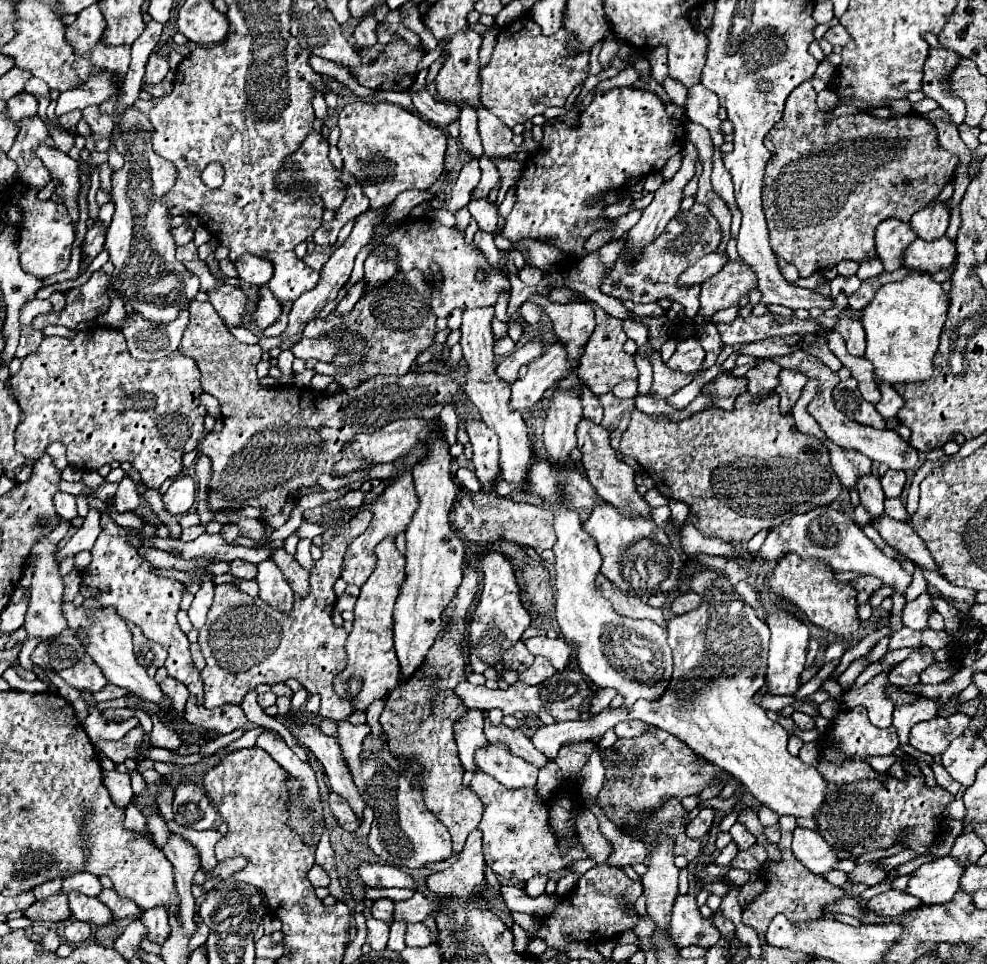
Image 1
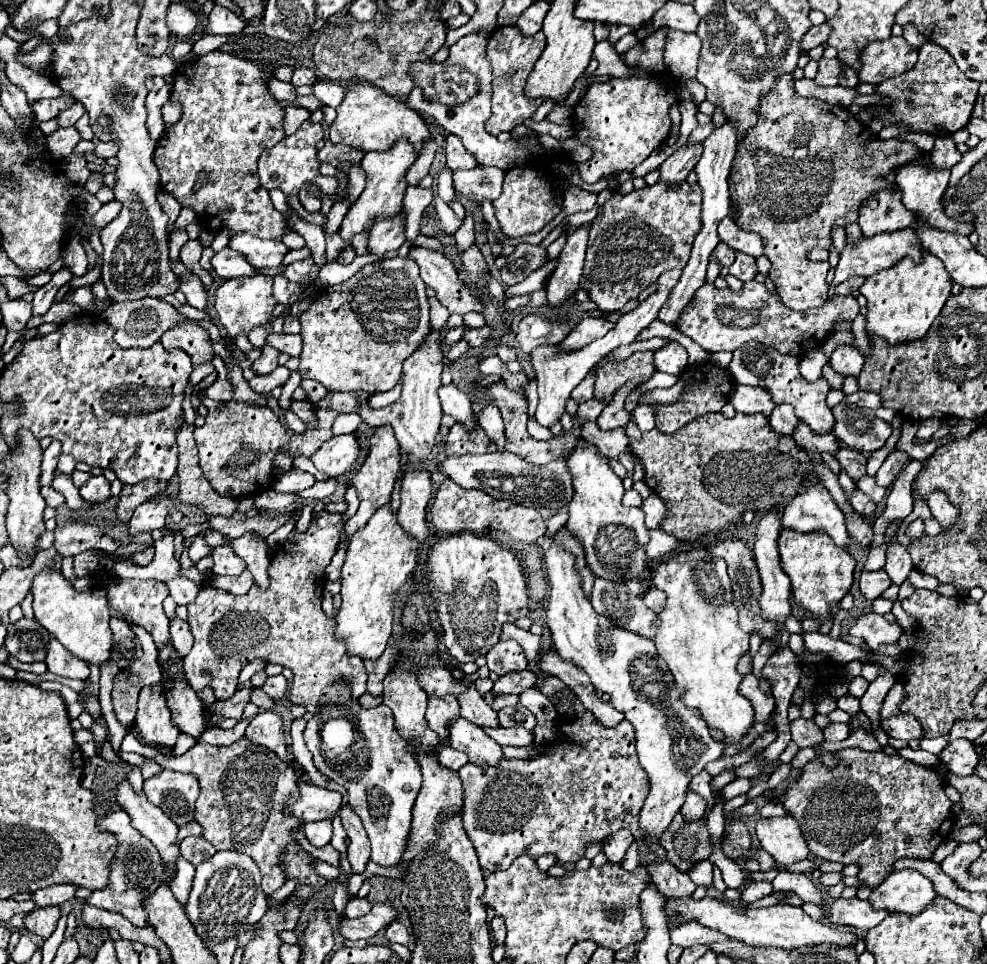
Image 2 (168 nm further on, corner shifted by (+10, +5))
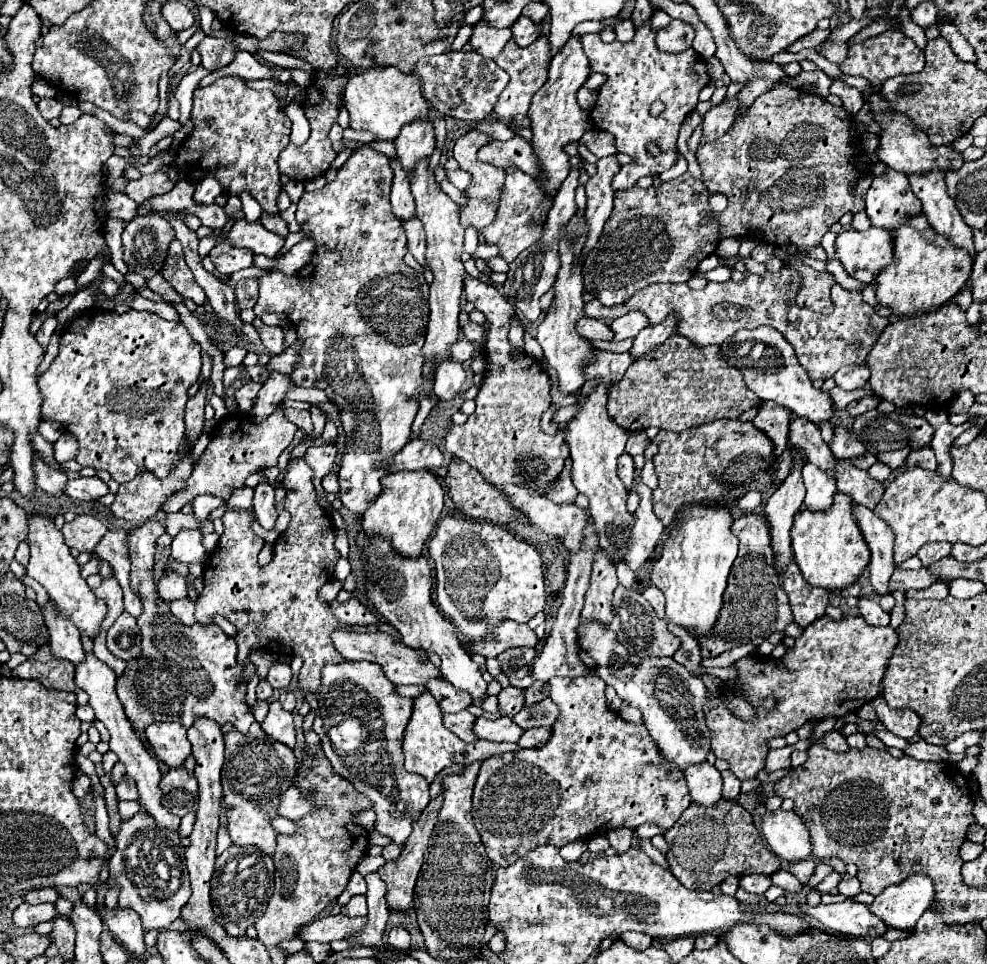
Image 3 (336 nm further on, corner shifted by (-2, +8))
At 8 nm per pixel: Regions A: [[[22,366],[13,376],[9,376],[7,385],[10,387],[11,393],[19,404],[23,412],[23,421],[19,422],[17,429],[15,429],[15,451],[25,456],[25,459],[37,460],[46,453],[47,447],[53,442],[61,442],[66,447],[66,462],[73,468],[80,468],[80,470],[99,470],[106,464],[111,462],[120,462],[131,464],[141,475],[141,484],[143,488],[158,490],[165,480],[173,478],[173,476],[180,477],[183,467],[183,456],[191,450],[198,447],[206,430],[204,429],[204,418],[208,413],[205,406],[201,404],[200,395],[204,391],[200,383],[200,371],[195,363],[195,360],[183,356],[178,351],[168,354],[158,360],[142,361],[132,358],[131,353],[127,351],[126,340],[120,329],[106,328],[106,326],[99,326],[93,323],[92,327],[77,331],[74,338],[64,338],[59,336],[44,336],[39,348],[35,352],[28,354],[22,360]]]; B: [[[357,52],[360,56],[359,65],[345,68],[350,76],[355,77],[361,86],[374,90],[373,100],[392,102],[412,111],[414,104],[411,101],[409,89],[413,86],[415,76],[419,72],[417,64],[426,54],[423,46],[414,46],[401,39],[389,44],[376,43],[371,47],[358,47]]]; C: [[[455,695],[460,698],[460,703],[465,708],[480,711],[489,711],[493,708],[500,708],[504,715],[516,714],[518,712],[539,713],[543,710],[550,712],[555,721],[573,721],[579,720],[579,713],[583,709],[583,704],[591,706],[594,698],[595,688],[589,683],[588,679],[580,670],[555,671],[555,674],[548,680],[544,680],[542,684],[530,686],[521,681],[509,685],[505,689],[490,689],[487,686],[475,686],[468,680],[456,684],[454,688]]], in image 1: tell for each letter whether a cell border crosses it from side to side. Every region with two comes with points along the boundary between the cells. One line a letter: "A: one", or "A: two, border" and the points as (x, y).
A: one
B: two, border (374, 91), (377, 89), (408, 91)
C: one

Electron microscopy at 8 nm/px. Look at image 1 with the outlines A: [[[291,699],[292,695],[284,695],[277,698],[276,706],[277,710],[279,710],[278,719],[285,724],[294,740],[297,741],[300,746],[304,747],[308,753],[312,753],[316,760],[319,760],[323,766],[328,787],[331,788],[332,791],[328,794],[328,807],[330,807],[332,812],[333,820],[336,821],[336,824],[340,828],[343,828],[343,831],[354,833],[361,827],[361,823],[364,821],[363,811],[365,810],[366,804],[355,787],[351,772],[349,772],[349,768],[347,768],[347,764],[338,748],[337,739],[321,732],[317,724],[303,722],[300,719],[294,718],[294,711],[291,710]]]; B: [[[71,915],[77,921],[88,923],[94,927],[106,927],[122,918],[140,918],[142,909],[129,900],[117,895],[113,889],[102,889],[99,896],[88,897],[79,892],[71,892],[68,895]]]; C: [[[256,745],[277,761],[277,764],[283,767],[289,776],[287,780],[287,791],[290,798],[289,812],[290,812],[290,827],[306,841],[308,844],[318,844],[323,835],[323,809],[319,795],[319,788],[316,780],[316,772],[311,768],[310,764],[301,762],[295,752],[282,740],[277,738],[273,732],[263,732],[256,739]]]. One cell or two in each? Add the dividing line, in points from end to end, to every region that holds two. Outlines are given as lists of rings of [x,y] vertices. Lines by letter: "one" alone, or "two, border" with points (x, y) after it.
A: two, border (332, 791), (338, 793), (343, 798), (360, 823)
B: two, border (97, 897), (107, 908), (117, 919)
C: one

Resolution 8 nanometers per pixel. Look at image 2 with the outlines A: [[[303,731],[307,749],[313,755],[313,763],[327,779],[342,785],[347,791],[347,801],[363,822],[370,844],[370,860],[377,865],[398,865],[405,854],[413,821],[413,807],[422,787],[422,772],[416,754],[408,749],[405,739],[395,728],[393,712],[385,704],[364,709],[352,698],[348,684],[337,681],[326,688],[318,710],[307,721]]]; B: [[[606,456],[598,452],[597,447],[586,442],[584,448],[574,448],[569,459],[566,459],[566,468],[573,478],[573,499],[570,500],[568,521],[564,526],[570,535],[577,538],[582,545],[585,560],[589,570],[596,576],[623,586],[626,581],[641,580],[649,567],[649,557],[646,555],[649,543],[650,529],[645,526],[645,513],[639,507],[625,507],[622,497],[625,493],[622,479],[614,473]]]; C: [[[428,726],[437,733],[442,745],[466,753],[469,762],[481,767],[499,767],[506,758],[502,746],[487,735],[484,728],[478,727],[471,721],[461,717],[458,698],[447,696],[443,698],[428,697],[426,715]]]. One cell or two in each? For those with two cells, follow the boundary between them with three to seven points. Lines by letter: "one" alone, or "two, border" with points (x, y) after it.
A: one
B: one
C: two, border (461, 717), (453, 719), (448, 724), (448, 744)

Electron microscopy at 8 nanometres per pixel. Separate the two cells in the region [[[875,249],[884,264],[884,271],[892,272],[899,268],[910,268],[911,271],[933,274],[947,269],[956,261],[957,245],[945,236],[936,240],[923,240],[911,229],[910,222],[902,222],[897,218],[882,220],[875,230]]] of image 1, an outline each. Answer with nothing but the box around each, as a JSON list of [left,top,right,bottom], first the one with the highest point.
[[874,218,918,272],[902,236,957,274]]

